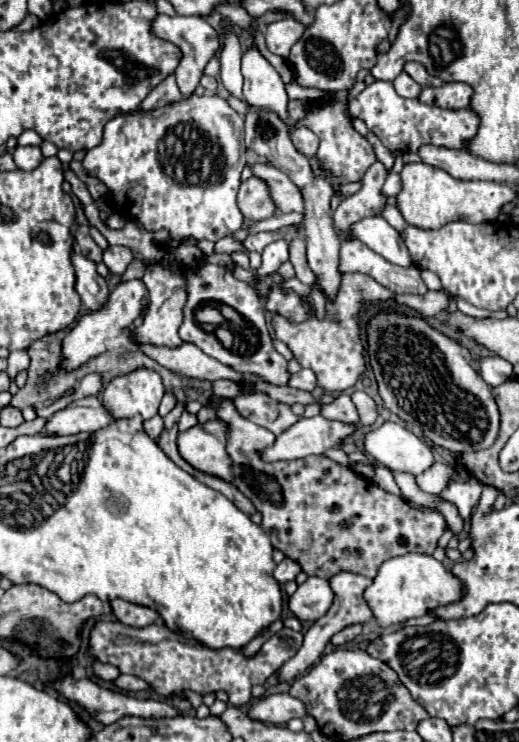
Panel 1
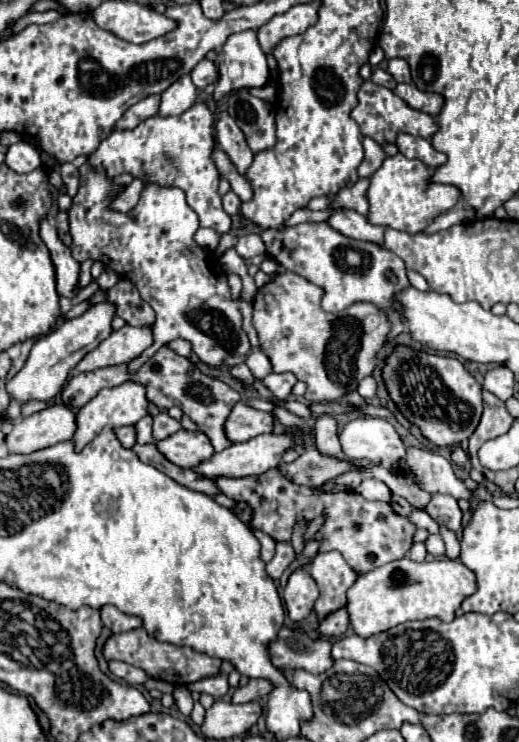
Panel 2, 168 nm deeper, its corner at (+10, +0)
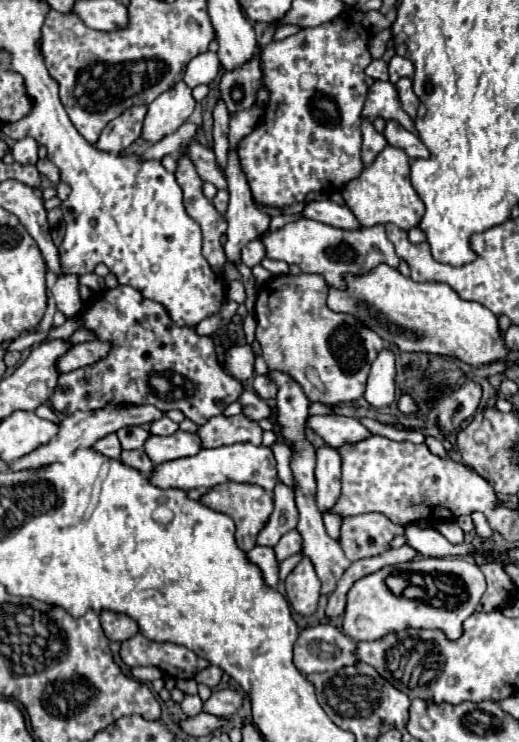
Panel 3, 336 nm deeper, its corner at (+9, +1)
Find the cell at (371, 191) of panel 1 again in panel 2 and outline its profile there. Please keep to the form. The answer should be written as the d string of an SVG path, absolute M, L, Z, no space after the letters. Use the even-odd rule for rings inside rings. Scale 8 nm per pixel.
M364 136L364 152L366 152L366 156L364 156L364 162L358 168L358 174L360 176L370 176L382 166L382 160L386 158L386 154L384 154L382 146L368 136Z

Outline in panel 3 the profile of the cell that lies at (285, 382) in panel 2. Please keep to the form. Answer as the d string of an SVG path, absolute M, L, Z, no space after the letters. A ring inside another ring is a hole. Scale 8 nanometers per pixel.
M261 375L255 377L253 387L255 387L257 395L263 397L263 399L275 399L275 395L277 395L277 391L279 391L279 387L275 387L275 381L273 381L273 379L261 377Z

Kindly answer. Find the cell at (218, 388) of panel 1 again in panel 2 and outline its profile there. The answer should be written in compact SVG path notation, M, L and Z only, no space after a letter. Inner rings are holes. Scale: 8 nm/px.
M238 364L238 366L234 366L234 368L230 370L230 374L232 374L234 378L238 378L238 380L242 380L244 384L248 384L248 386L252 386L252 372L248 370L248 366L246 366L246 364Z

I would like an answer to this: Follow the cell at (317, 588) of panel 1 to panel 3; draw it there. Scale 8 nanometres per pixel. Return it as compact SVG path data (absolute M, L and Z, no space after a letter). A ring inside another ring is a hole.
M303 557L303 561L287 575L285 587L287 587L287 599L299 615L315 613L321 583L313 569L313 563L307 557Z

